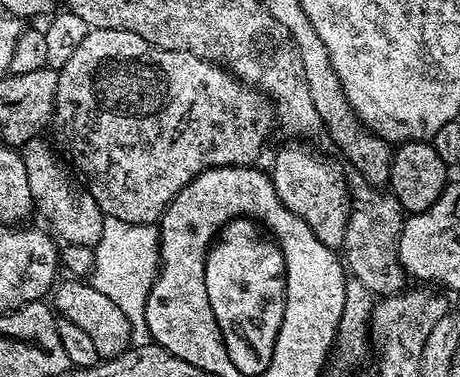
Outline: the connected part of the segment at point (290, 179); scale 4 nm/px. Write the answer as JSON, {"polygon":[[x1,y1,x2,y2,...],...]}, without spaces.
{"polygon":[[284,144,288,146,284,146,280,151,276,154,276,159,272,162,272,170,270,169,270,177,272,179,272,187,276,190,276,195,279,198,279,202,284,206,285,210,288,210,292,215,296,215,308,226,310,232,313,233,313,236,323,244,323,246,327,246,329,248,340,248,344,245,344,232,348,227,348,220,350,217,350,210,348,211,348,198,346,196,346,190,344,188,344,182,339,178,338,175,335,174,334,171,331,170,330,167,327,166,326,163,323,162,320,158,315,158,314,155,311,154,310,151,307,150,307,145,304,144]]}

